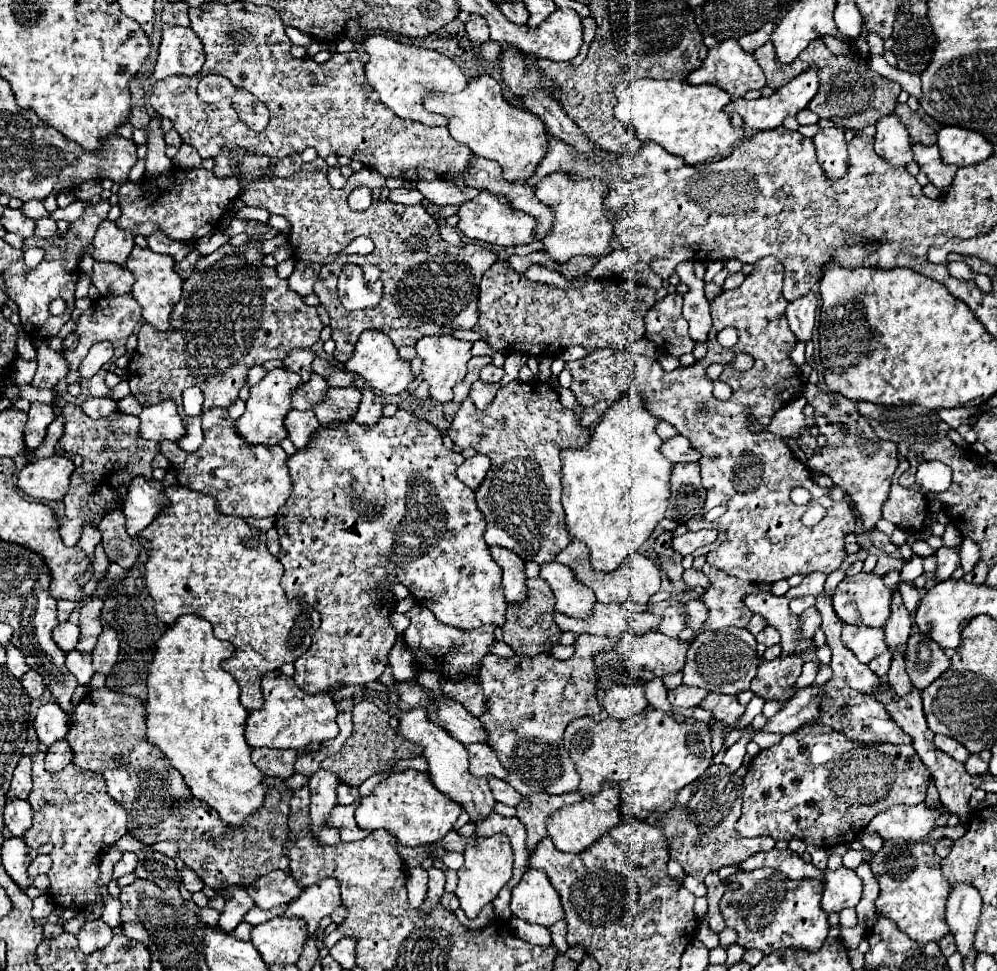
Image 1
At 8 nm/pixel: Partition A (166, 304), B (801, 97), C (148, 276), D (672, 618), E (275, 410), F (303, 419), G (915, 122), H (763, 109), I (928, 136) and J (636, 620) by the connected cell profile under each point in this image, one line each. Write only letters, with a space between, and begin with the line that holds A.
A C
B H
D
E
F
G I
J

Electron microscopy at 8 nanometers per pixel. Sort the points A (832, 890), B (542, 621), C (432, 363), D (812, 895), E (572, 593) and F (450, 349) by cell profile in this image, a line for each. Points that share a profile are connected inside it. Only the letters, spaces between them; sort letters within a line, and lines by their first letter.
A
B
C F
D
E

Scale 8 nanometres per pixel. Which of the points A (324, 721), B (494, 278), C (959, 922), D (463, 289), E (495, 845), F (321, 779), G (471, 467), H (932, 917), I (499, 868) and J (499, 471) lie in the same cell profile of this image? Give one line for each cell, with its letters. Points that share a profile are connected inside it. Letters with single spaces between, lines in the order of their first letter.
A
B
C
D
E I
F
G
H
J

